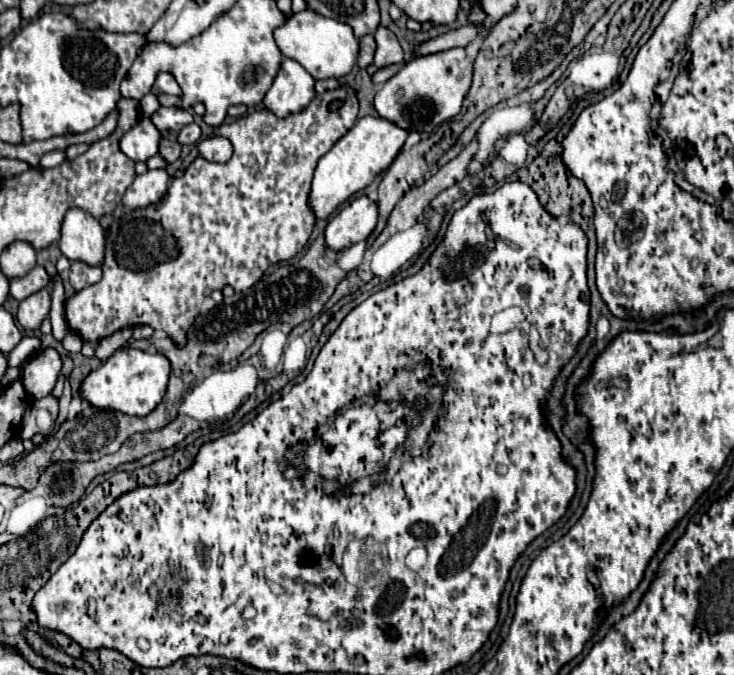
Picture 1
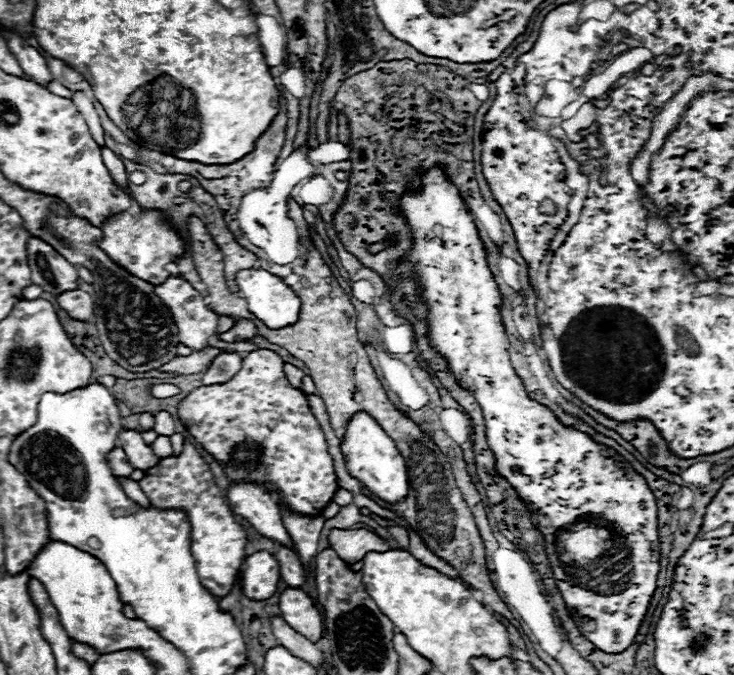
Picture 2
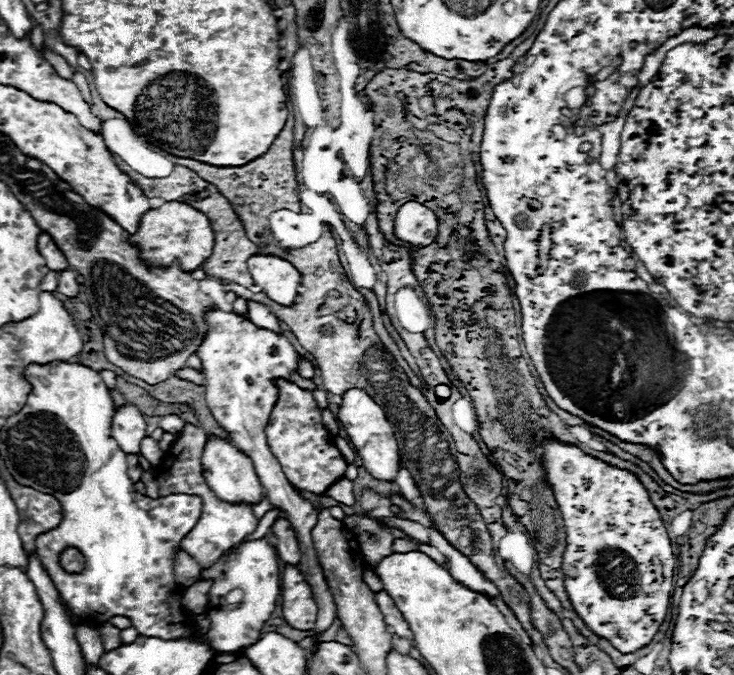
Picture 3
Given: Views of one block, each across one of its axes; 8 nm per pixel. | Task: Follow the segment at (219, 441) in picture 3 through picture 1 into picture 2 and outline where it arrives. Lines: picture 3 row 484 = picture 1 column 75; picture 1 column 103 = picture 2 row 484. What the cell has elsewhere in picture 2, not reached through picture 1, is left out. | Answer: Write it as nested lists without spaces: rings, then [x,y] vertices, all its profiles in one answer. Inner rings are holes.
[[[230,482],[226,496],[232,512],[246,518],[262,536],[294,548],[284,528],[278,504],[266,486],[254,482]]]

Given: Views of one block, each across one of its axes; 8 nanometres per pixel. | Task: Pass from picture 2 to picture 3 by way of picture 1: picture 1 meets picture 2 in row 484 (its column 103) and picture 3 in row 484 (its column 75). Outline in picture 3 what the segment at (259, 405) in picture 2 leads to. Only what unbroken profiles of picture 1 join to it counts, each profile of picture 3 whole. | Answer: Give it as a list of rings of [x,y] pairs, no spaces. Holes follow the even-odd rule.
[[[280,382],[280,398],[272,408],[270,420],[266,426],[268,446],[296,488],[320,496],[344,476],[346,460],[336,448],[334,436],[322,424],[322,412],[310,390],[302,390],[292,382]]]

